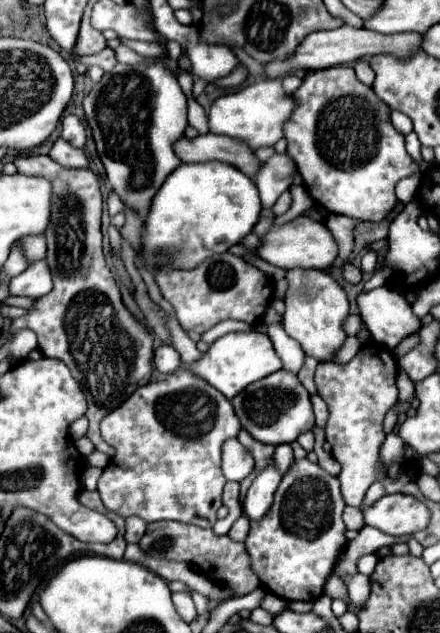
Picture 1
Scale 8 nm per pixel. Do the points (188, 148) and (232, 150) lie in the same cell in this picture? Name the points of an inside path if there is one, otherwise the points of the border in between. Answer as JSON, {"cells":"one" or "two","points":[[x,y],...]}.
{"cells":"one","points":[[214,143]]}

